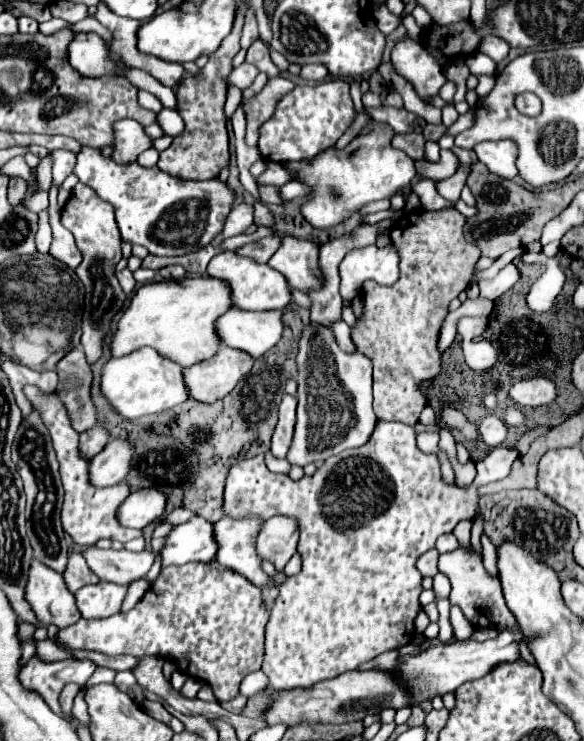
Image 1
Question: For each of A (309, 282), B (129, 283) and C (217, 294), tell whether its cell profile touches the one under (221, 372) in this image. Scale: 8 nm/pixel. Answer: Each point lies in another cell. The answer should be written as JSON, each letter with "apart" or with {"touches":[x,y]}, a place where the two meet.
{"A":"apart","B":"apart","C":{"touches":[205,359]}}

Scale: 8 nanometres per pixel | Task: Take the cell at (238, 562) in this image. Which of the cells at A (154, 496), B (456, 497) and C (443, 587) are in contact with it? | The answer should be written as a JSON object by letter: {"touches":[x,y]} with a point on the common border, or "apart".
{"A":"apart","B":{"touches":[245,515]},"C":"apart"}

